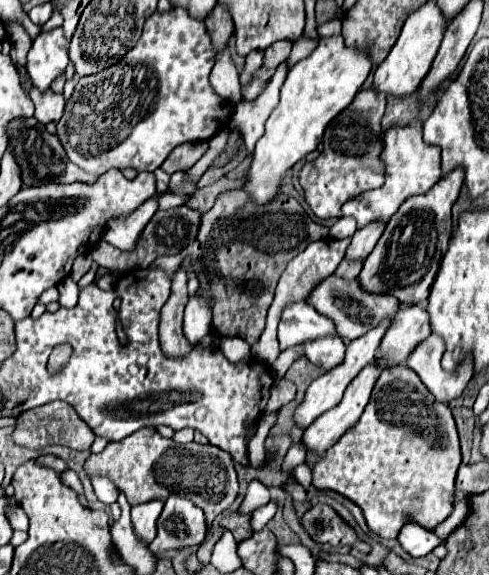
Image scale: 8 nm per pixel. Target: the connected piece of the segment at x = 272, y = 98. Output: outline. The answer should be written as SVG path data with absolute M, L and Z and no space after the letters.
M287 60L277 66L275 74L271 76L271 80L265 84L265 88L261 90L261 94L255 100L251 100L251 102L241 100L241 102L233 104L233 116L231 116L229 126L239 128L239 132L245 138L249 154L253 152L255 142L263 136L265 120L277 106L281 84L285 82L285 78L287 78Z

